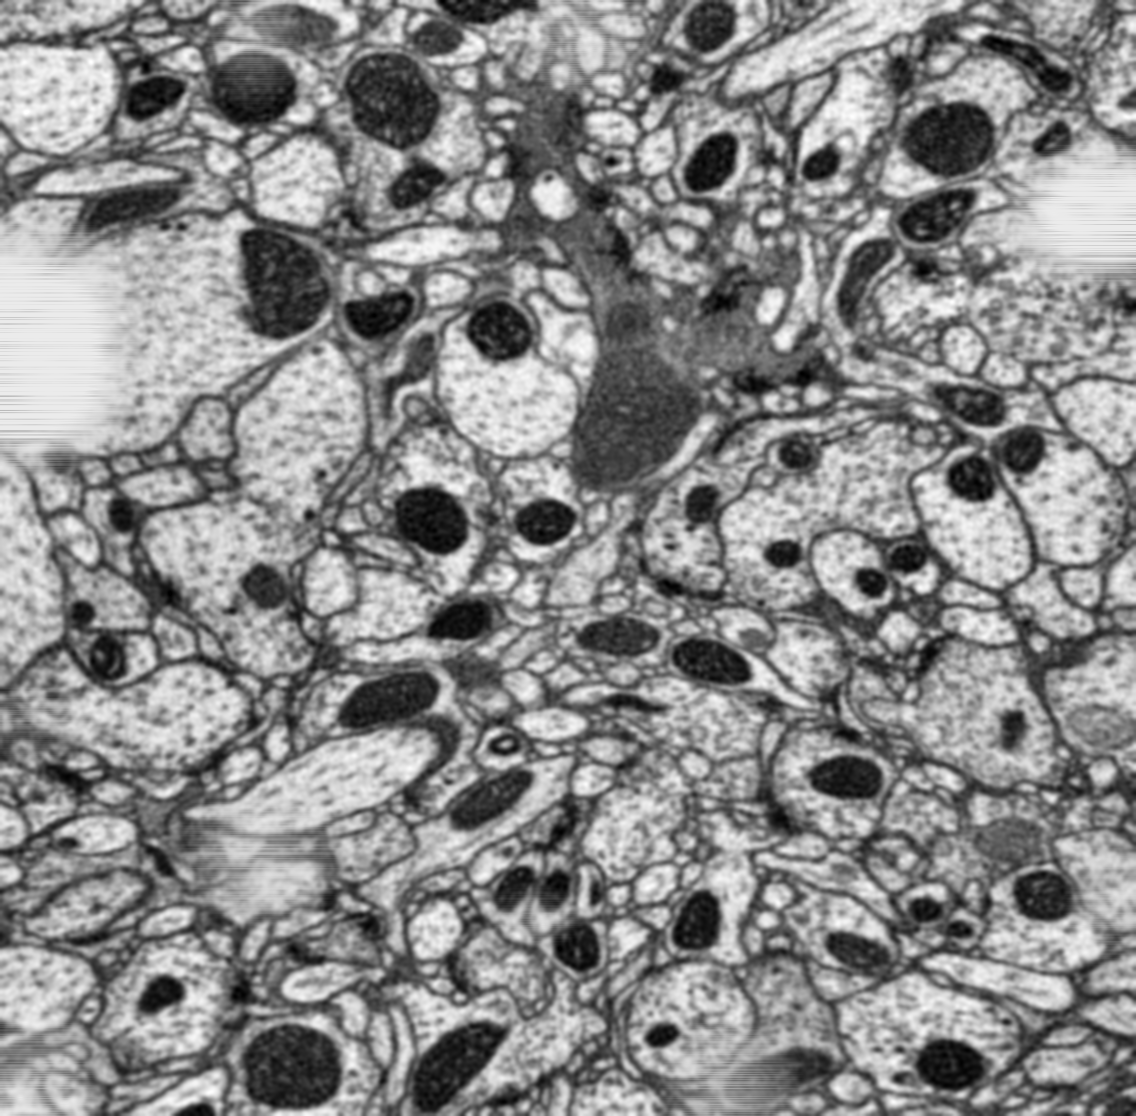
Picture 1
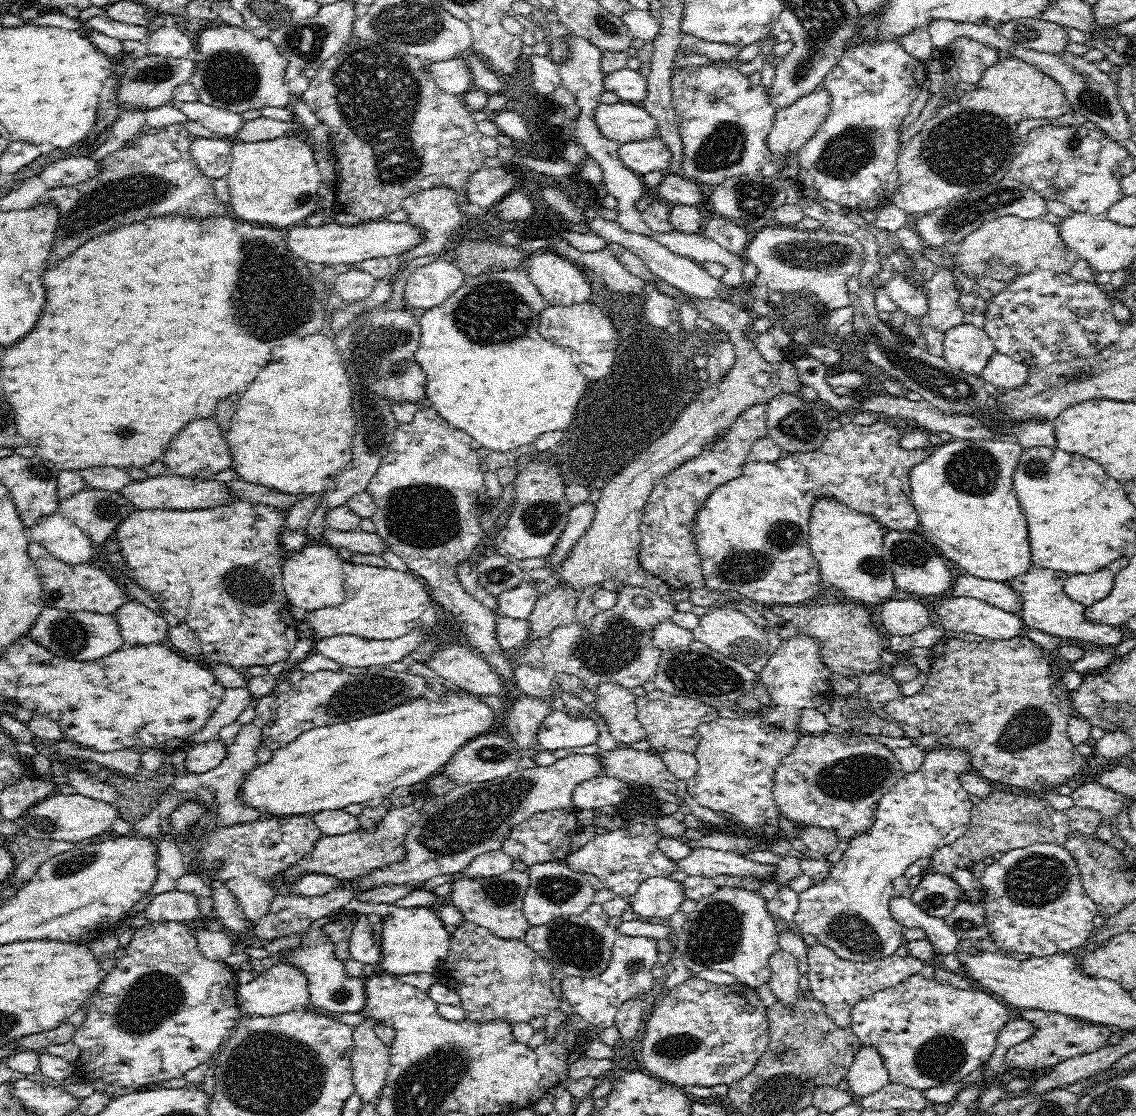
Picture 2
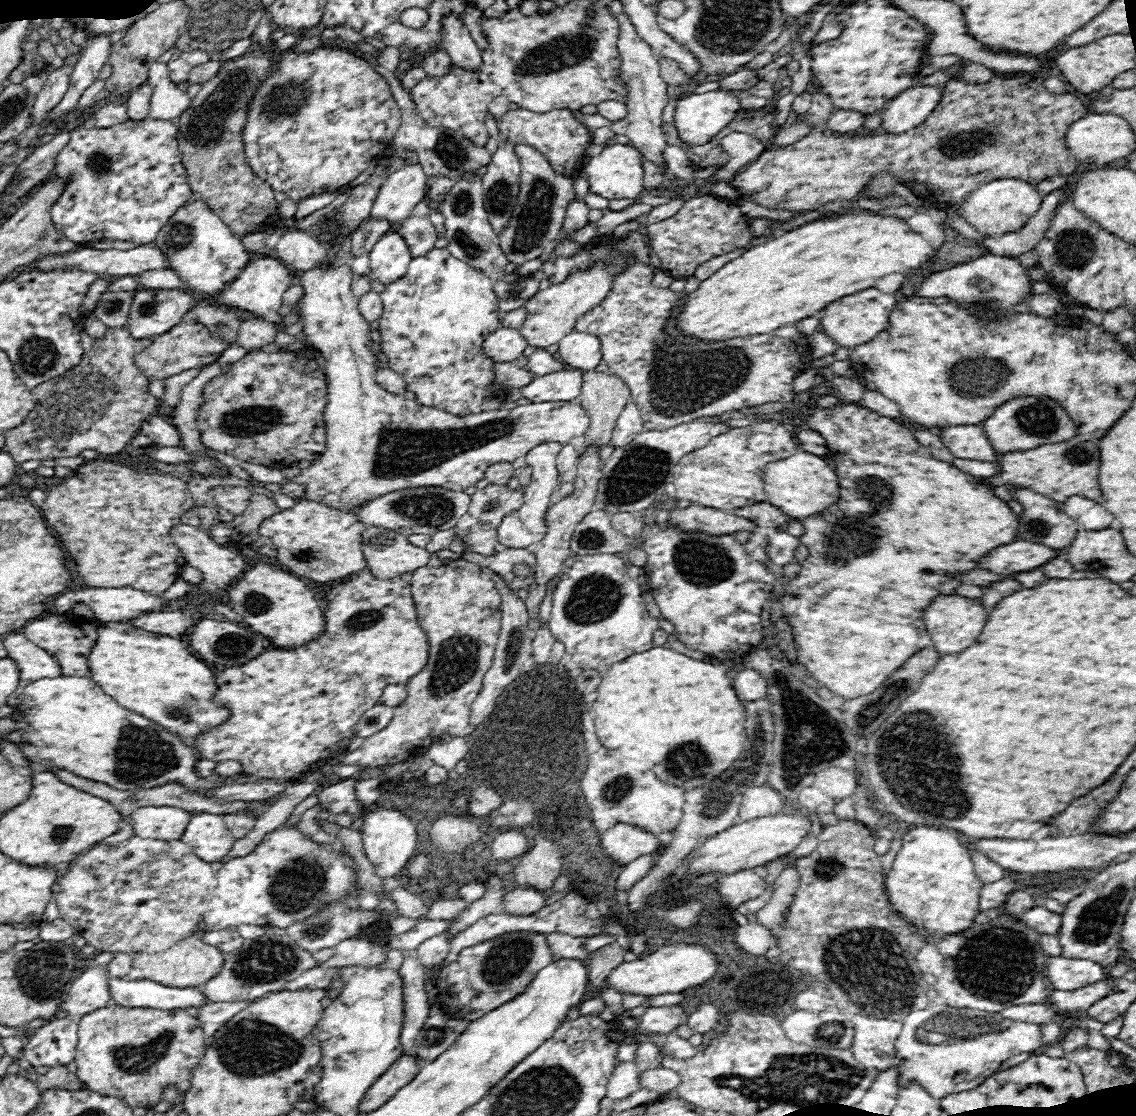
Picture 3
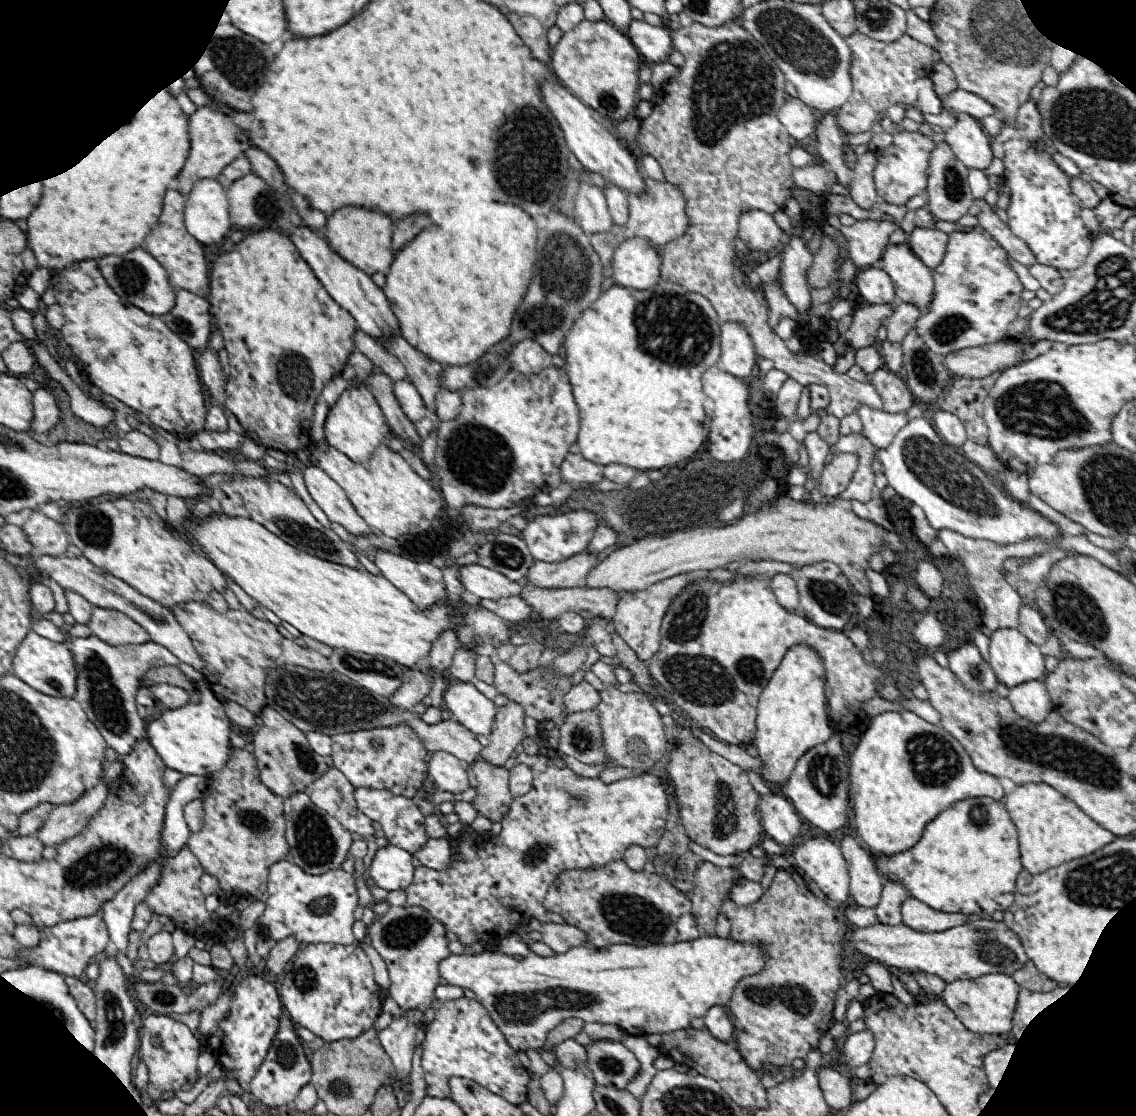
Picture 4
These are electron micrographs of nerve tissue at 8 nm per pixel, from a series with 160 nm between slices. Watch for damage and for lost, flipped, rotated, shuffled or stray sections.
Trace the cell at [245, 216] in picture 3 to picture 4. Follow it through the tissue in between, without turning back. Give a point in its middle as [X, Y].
[348, 1078]

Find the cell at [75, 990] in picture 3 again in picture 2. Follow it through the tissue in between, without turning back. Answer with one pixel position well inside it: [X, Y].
[1131, 211]

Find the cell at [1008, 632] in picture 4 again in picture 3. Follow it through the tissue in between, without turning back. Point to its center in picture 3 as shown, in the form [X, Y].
[205, 833]

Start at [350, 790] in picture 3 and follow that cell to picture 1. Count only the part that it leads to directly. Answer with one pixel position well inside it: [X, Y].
[869, 254]

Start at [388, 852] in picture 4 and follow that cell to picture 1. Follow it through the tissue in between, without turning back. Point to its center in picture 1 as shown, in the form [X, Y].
[658, 884]

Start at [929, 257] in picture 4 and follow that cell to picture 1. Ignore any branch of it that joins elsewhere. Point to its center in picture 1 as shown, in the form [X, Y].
[613, 83]

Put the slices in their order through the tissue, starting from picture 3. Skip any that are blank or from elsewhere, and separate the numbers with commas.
3, 1, 2, 4

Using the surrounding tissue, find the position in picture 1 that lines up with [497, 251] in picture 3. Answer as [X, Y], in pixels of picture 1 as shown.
[565, 862]

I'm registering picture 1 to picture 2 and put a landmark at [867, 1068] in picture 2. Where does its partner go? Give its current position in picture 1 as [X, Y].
[856, 1069]

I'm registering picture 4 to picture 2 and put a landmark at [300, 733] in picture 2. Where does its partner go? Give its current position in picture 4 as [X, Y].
[243, 511]

